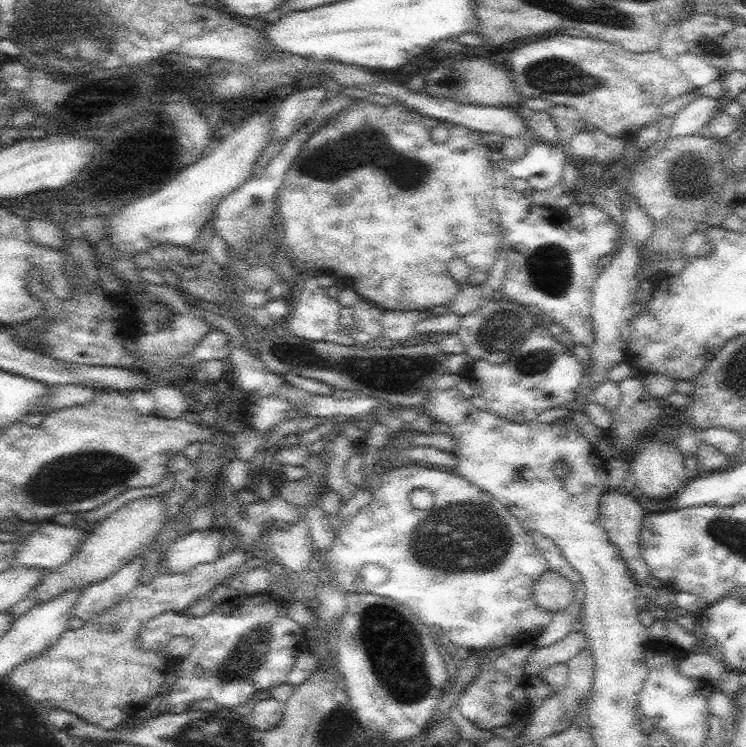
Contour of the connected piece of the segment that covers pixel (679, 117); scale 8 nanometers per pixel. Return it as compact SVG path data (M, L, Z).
M703 95L696 96L693 100L686 102L674 115L669 138L698 133L714 118L719 109L724 107L724 104L720 99Z

